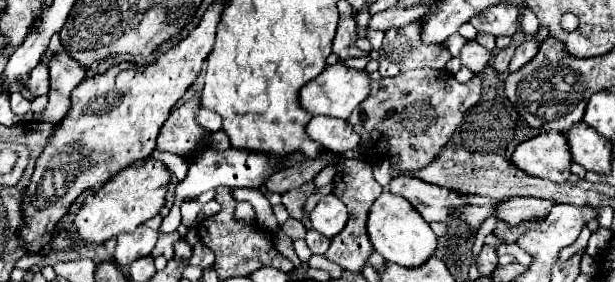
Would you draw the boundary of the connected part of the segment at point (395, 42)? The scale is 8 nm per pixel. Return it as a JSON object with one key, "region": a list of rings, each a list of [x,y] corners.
{"region":[[[411,22],[403,28],[385,32],[379,48],[379,74],[397,76],[415,68],[445,68],[451,54],[443,44],[423,44],[419,38],[419,24]]]}

